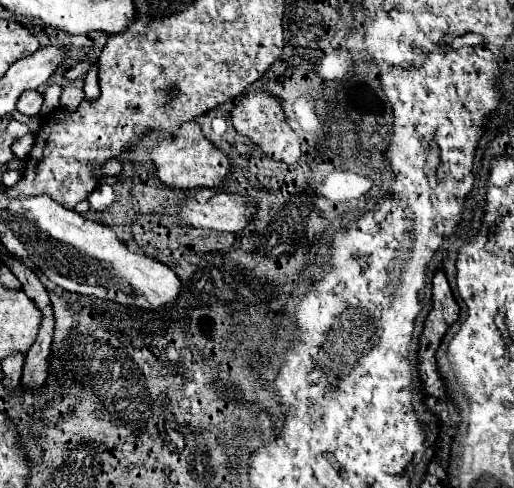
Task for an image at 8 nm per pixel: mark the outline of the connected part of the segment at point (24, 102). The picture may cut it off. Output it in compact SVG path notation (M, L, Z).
M24 91L24 93L20 95L18 103L16 103L16 109L18 109L20 113L24 113L24 115L34 117L34 115L38 115L42 103L44 103L44 99L42 99L42 95L40 95L38 91Z

